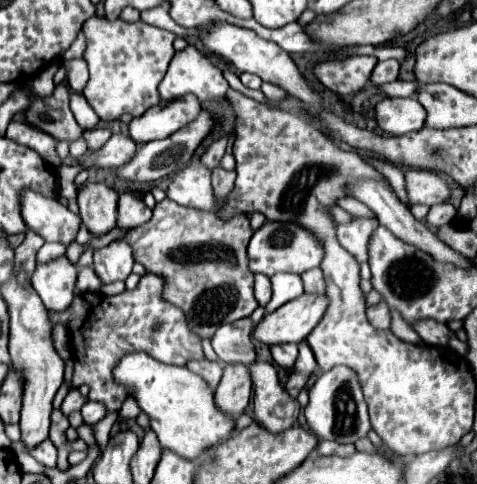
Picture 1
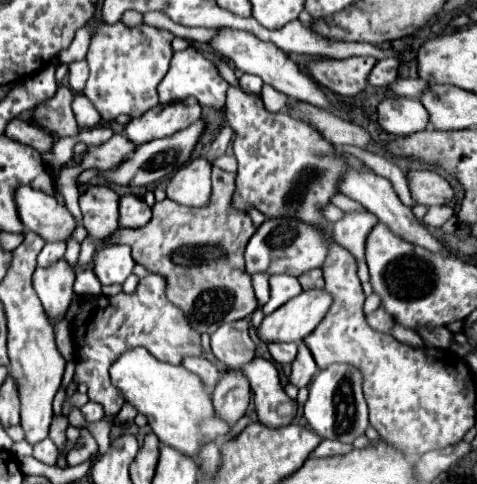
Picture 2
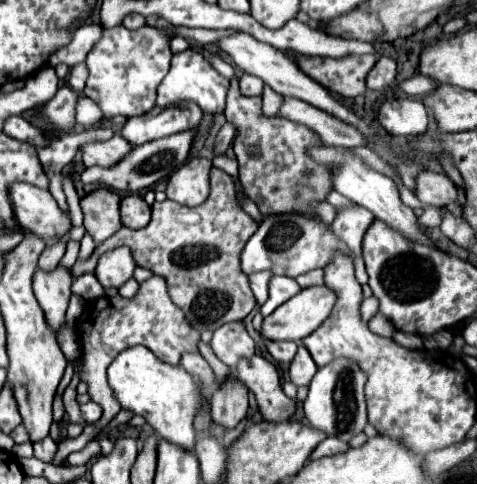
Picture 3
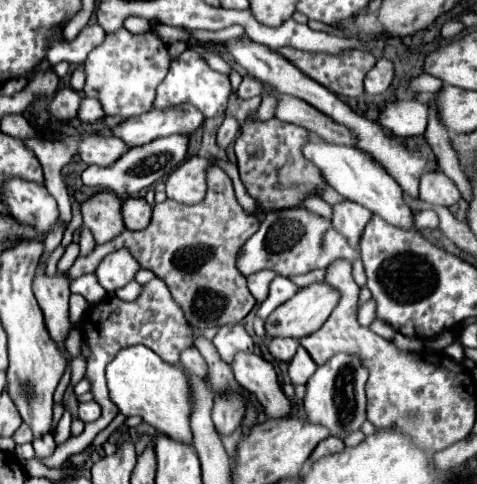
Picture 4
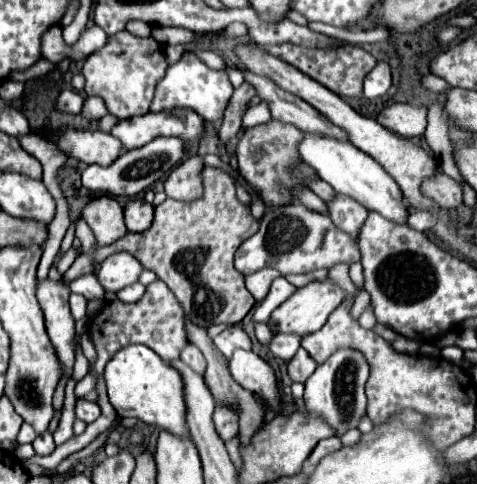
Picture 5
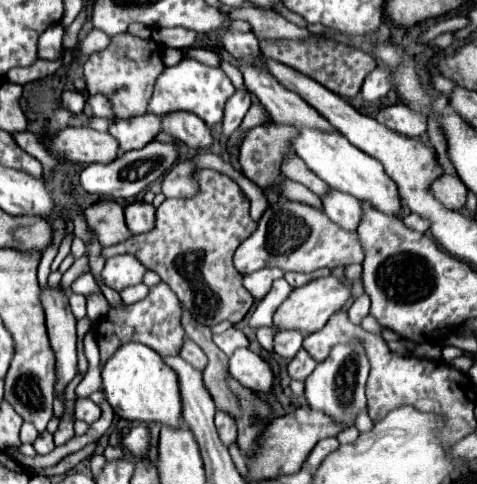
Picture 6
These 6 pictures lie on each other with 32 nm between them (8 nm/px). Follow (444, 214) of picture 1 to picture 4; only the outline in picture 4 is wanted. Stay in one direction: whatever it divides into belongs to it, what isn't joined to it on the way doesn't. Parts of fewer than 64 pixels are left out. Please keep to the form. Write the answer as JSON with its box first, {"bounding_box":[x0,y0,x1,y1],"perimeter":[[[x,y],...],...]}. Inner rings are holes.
{"bounding_box":[414,210,438,230],"perimeter":[[[422,210],[422,212],[414,214],[414,224],[418,230],[436,228],[438,226],[438,214],[434,210]]]}

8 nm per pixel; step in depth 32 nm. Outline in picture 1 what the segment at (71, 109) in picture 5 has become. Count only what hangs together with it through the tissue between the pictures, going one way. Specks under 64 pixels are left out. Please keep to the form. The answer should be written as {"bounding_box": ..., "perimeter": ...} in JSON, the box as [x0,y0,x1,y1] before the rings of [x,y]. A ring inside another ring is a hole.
{"bounding_box":[24,84,82,140],"perimeter":[[[58,84],[50,96],[36,98],[24,110],[24,118],[30,126],[50,134],[56,140],[78,140],[82,128],[78,126],[72,110],[68,108],[68,88]]]}

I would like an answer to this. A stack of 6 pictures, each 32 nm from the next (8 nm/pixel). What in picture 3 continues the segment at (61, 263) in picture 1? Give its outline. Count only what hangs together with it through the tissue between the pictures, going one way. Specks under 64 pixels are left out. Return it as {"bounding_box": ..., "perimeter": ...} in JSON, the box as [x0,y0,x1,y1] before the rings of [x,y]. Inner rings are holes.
{"bounding_box":[34,264,74,332],"perimeter":[[[60,264],[50,272],[44,272],[40,268],[34,272],[34,294],[54,332],[66,322],[66,308],[72,296],[72,280],[74,276],[70,268],[64,268]]]}

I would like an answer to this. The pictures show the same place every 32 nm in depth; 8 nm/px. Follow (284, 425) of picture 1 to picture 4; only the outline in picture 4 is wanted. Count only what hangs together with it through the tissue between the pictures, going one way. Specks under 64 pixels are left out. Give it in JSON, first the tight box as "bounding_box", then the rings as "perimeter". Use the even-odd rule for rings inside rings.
{"bounding_box":[232,352,292,418],"perimeter":[[[240,352],[232,370],[236,382],[256,396],[268,418],[286,418],[292,412],[292,402],[284,396],[276,370],[270,362],[256,354]]]}

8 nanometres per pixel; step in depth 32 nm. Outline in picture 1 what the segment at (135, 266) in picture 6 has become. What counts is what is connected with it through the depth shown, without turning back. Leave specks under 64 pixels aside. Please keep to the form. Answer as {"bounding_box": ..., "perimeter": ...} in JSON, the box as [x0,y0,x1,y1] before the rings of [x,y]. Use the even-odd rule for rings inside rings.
{"bounding_box":[94,240,132,284],"perimeter":[[[114,240],[94,250],[94,270],[104,284],[126,280],[132,272],[132,250],[124,240]]]}

